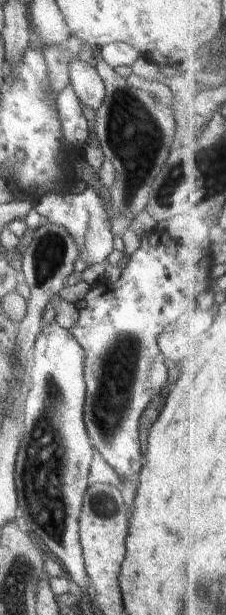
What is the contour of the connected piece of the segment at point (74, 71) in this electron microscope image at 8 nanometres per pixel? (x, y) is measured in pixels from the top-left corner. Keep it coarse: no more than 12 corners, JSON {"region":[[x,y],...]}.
{"region":[[79,59],[69,64],[71,86],[81,104],[96,111],[105,84],[96,68]]}

